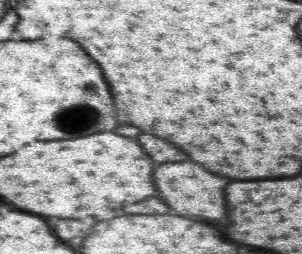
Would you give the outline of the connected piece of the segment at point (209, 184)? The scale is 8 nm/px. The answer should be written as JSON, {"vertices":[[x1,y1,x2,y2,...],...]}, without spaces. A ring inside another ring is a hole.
{"vertices":[[176,162,176,164,162,164,154,170,154,184,158,188,158,198,164,200,178,216,194,218,194,220,222,220,226,218,224,208,224,188,230,180,220,178,204,170,200,164,194,162]]}

